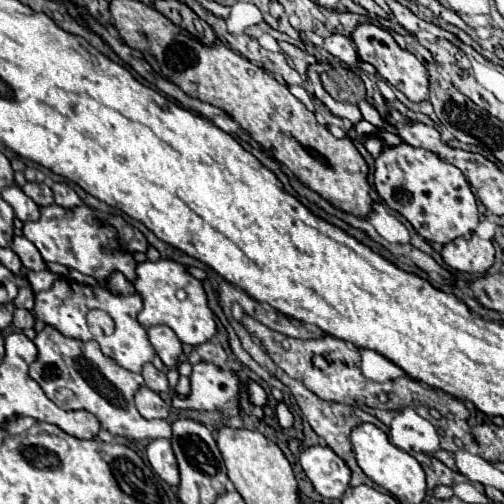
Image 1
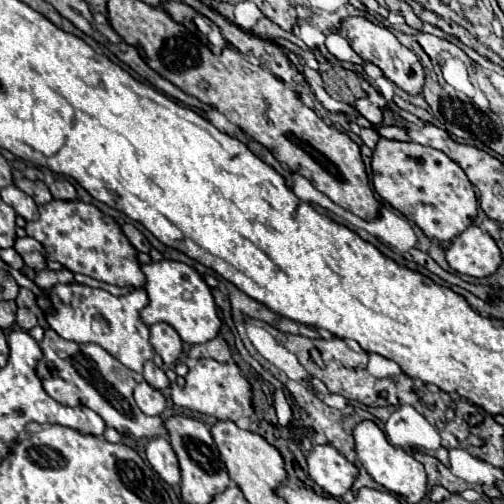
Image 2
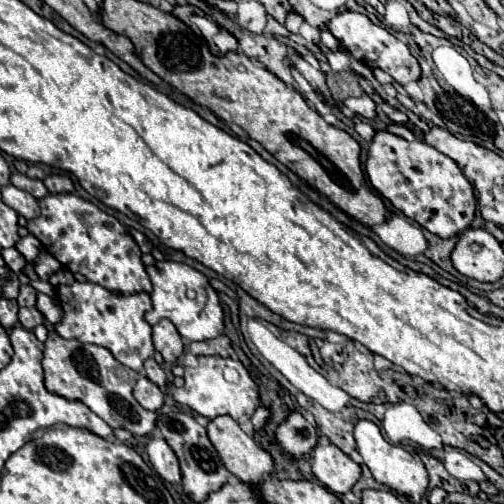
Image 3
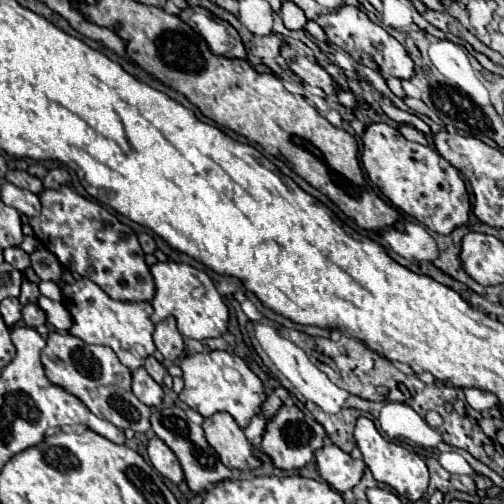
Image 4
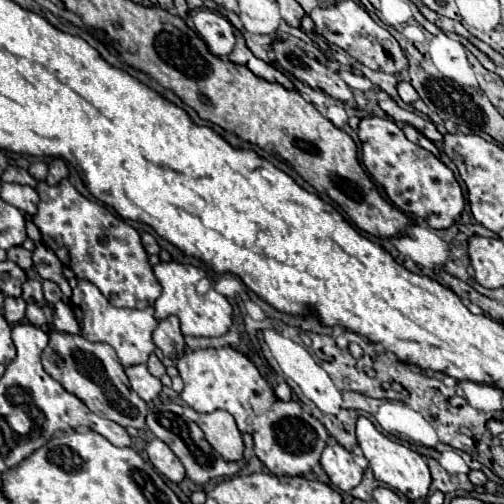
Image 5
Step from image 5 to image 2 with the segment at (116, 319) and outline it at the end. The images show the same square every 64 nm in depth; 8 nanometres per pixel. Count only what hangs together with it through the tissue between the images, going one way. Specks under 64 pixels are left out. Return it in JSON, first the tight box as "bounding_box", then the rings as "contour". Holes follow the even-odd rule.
{"bounding_box":[36,282,154,372],"contour":[[[76,282],[56,284],[52,290],[38,296],[36,304],[44,312],[48,326],[52,330],[56,330],[62,338],[74,340],[74,342],[100,344],[108,354],[112,354],[116,360],[120,360],[126,368],[130,368],[134,372],[142,372],[142,364],[146,360],[152,360],[152,356],[154,356],[148,326],[140,320],[140,310],[148,304],[148,296],[146,296],[144,288],[134,288],[124,296],[112,296],[106,290],[90,288],[90,286],[76,284]],[[96,314],[102,314],[110,324],[110,332],[104,334],[104,336],[96,336],[92,332],[92,320],[94,320]],[[116,340],[130,342],[132,344],[132,354],[116,354]]]}

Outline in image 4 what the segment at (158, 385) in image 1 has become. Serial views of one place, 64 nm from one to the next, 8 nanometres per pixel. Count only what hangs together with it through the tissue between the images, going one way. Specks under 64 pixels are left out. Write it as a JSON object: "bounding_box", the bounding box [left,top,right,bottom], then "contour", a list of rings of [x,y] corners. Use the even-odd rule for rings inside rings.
{"bounding_box":[144,356,166,384],"contour":[[[148,356],[146,358],[146,364],[144,364],[144,368],[146,368],[146,372],[158,382],[158,384],[162,384],[162,378],[164,378],[164,374],[166,374],[166,370],[162,368],[162,364],[154,358],[154,356]]]}

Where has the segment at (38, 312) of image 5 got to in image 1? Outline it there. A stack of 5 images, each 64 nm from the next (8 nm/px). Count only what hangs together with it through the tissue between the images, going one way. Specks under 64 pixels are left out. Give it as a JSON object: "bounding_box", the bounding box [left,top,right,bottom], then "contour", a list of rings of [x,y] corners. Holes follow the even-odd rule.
{"bounding_box":[12,308,34,330],"contour":[[[18,308],[18,310],[14,310],[14,320],[12,320],[12,324],[14,324],[14,328],[18,328],[18,330],[32,328],[32,326],[34,326],[34,316],[32,316],[32,312],[28,312],[28,310],[24,310],[24,308]]]}

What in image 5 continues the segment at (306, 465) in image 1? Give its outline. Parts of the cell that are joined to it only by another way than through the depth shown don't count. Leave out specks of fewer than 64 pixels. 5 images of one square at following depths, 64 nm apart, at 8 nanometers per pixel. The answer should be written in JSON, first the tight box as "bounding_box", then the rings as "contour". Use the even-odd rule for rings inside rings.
{"bounding_box":[320,444,368,492],"contour":[[[330,444],[322,452],[320,466],[324,468],[330,482],[338,490],[350,492],[360,484],[364,470],[368,466],[368,460],[364,456],[354,456],[352,452],[344,450],[340,444]]]}

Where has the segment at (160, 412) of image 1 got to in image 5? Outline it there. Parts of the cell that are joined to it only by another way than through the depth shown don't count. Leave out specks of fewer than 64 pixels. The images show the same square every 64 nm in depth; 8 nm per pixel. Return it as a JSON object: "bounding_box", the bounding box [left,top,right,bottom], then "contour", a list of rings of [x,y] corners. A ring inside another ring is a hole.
{"bounding_box":[126,364,162,402],"contour":[[[146,364],[128,366],[128,368],[126,368],[126,374],[128,374],[128,378],[130,378],[132,390],[134,390],[144,402],[152,402],[152,400],[158,398],[158,394],[162,392],[162,382],[148,372]]]}

